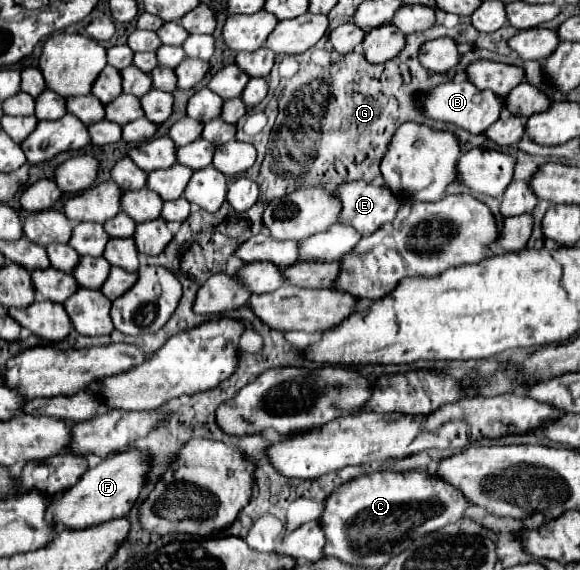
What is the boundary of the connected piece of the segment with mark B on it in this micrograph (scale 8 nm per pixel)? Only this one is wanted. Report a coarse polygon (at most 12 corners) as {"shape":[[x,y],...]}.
{"shape":[[471,82],[423,94],[431,120],[483,134],[503,100]]}

